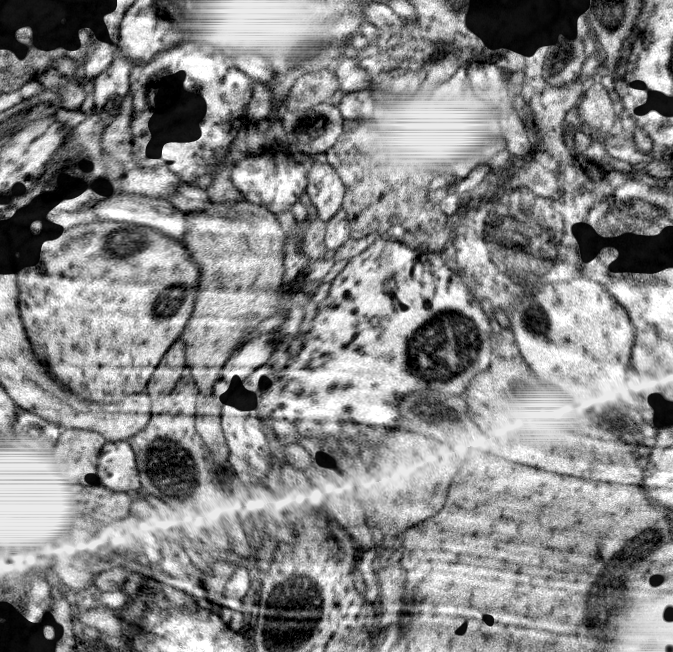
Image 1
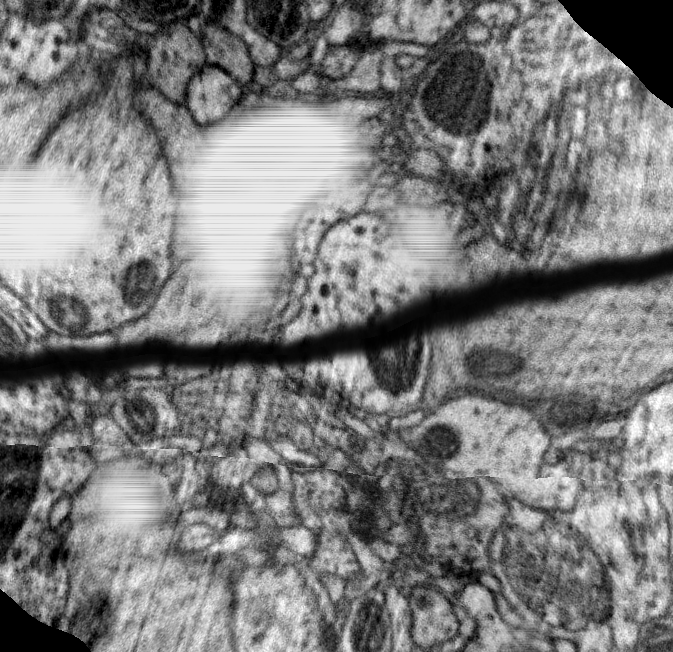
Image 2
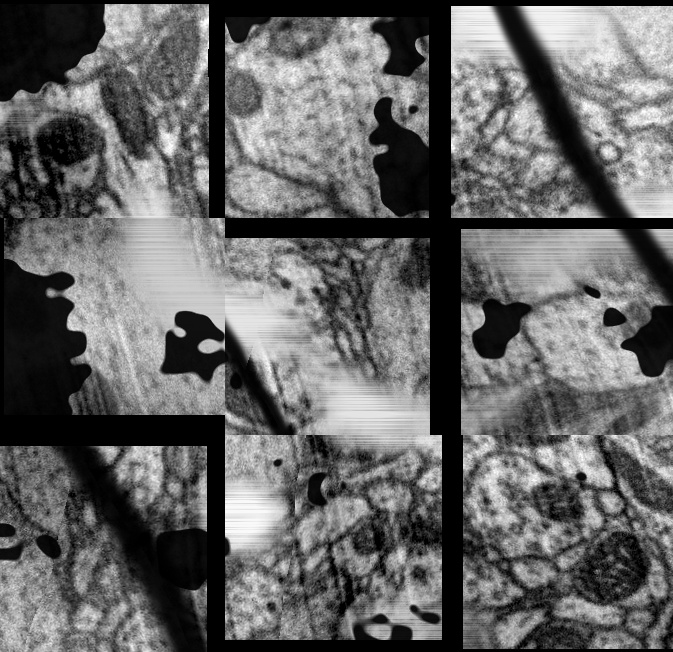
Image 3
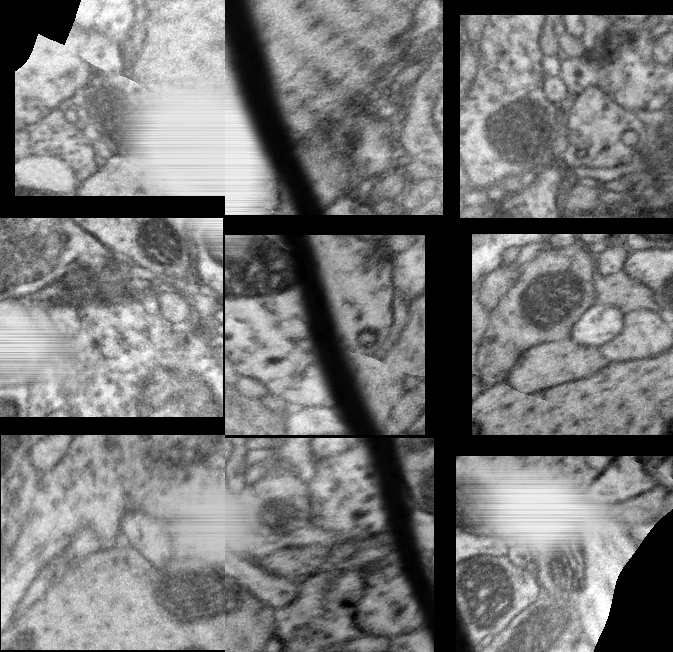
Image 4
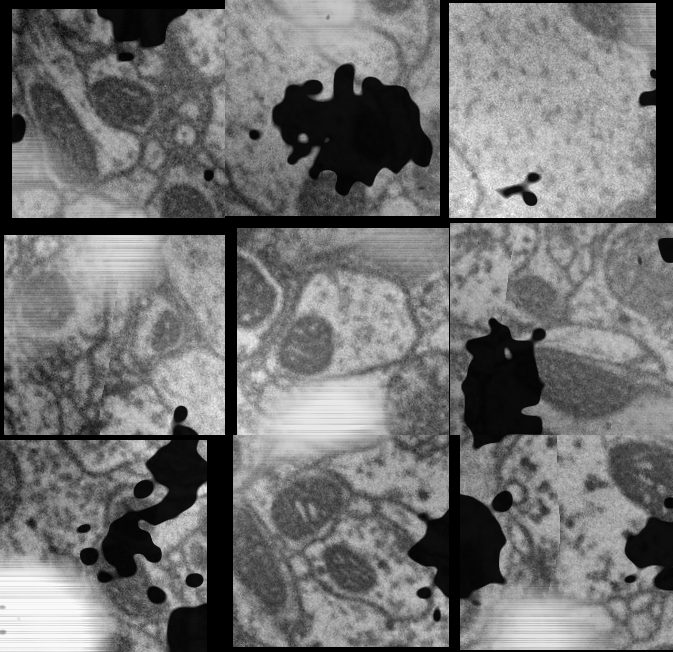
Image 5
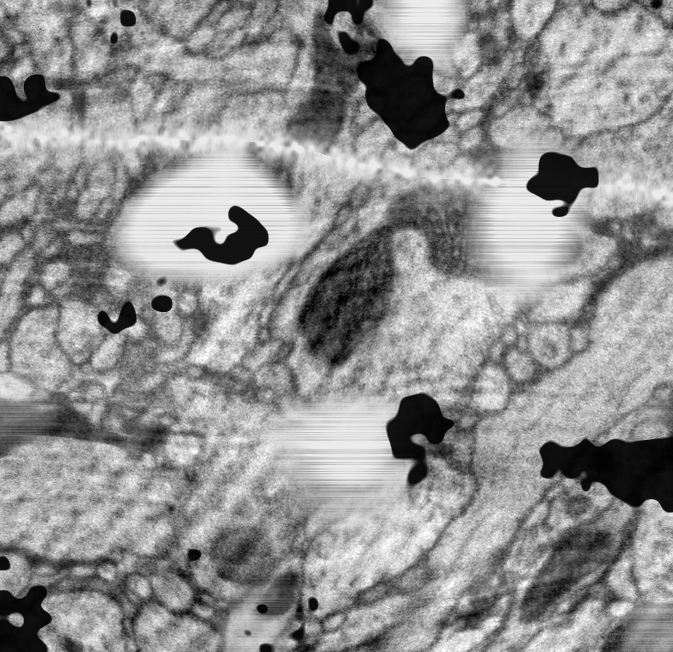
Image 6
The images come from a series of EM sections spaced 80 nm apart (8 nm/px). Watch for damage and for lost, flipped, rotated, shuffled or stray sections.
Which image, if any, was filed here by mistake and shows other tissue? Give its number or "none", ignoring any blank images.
6

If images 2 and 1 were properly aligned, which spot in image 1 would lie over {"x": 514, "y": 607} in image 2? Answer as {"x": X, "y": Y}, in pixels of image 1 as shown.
{"x": 628, "y": 182}

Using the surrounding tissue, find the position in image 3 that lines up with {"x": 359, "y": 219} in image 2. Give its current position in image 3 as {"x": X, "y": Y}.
{"x": 117, "y": 450}

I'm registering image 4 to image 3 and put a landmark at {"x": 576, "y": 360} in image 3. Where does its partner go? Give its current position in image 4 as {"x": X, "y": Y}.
{"x": 128, "y": 179}

